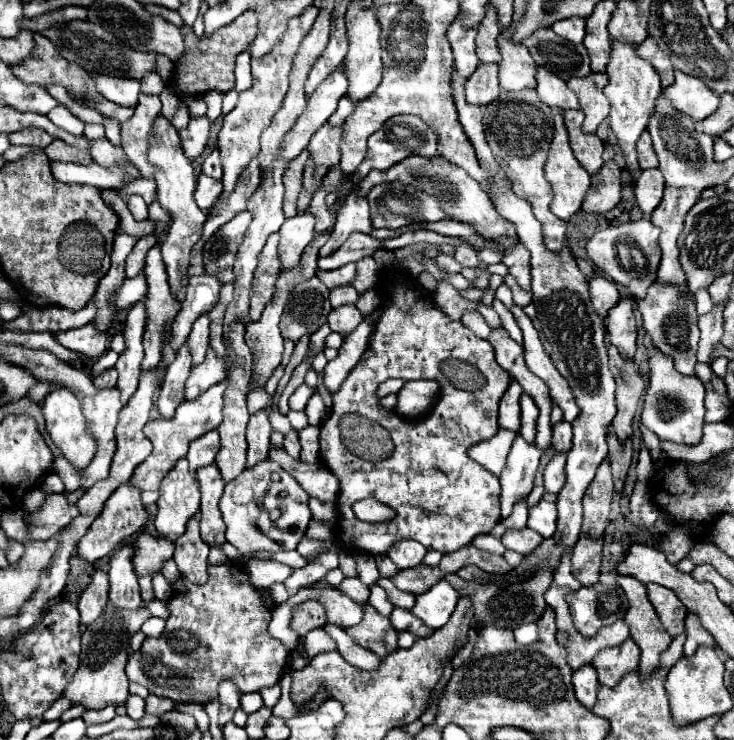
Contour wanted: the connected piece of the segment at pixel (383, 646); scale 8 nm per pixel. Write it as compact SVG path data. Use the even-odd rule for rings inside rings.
M364 604L362 624L358 624L358 628L348 628L346 632L350 632L356 644L370 648L380 658L398 650L398 632L392 628L390 620L370 604Z

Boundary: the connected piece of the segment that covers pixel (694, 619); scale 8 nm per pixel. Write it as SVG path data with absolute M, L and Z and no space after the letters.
M694 612L686 614L686 642L684 642L684 656L692 656L698 646L714 646L712 636L702 628L698 616Z

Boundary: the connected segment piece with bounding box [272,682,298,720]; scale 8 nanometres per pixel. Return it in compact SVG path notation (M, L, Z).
M280 682L280 684L282 684L282 696L280 696L278 704L272 708L272 714L288 720L290 716L298 714L298 710L296 710L294 702L290 700L290 682Z

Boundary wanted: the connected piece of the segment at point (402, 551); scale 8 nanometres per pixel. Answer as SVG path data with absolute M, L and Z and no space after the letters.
M404 540L404 542L394 544L394 548L388 552L388 558L390 558L400 570L404 570L404 568L414 568L414 566L418 566L418 564L422 562L422 558L424 558L426 552L428 552L428 550L424 550L422 544L414 542L414 540Z

